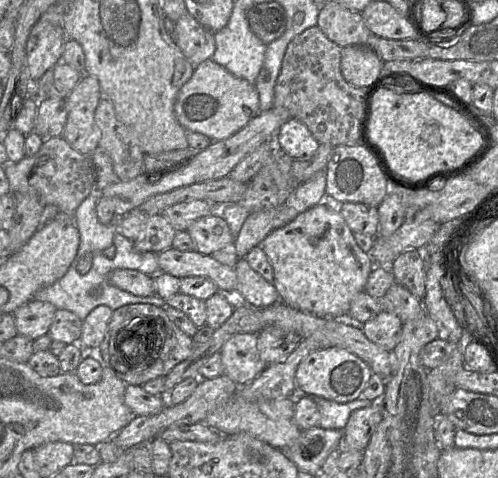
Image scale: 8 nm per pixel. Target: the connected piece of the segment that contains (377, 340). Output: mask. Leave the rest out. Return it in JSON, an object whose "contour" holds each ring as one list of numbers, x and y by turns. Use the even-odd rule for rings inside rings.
{"contour":[[383,310,359,326,371,342,389,352,393,351,401,340,403,322,391,312]]}

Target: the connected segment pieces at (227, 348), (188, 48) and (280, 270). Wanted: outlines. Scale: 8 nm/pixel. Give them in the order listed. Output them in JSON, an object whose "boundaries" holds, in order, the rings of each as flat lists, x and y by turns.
{"boundaries":[[[238,333,219,351,224,374,239,386,254,380,267,367,257,349,257,339,256,333]],[[188,12,175,23,176,44,193,67,211,59,215,49,215,33,202,26]],[[328,200,273,230,261,247,273,267,273,284,280,301,318,317,347,319,352,300,364,291,374,268,372,258,357,245,338,207]]]}

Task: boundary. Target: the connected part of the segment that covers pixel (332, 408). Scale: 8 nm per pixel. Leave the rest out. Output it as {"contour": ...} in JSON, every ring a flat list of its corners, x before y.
{"contour":[[298,387,295,391,293,391,292,396,298,397,298,399,308,397,316,403,321,415,319,427,323,429,334,429,341,431,343,431,343,429,346,427,352,412,378,403,365,399,357,399,352,402,342,404,326,400,315,395,308,395]]}

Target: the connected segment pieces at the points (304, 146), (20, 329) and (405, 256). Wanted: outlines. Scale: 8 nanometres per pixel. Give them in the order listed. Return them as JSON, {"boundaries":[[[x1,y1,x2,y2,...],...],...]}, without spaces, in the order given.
{"boundaries":[[[296,118,284,123,276,135,276,146,294,160,310,159,319,145,307,126]],[[30,300,12,313,17,333,33,342,48,334,56,310,49,302]],[[410,249,402,252,389,266,395,281,412,295,423,300,425,296,425,261,422,250]]]}

